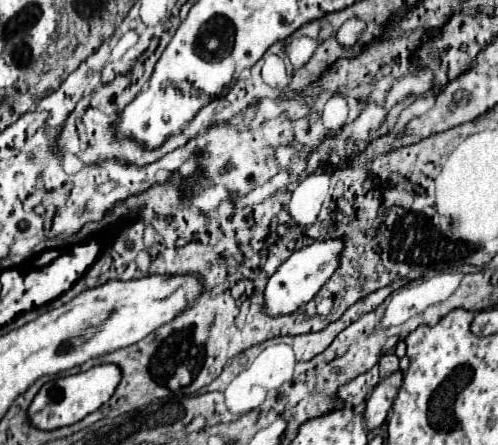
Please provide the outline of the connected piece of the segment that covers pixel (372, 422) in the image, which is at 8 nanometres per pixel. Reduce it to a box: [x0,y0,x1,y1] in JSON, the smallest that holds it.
[364,371,402,429]

